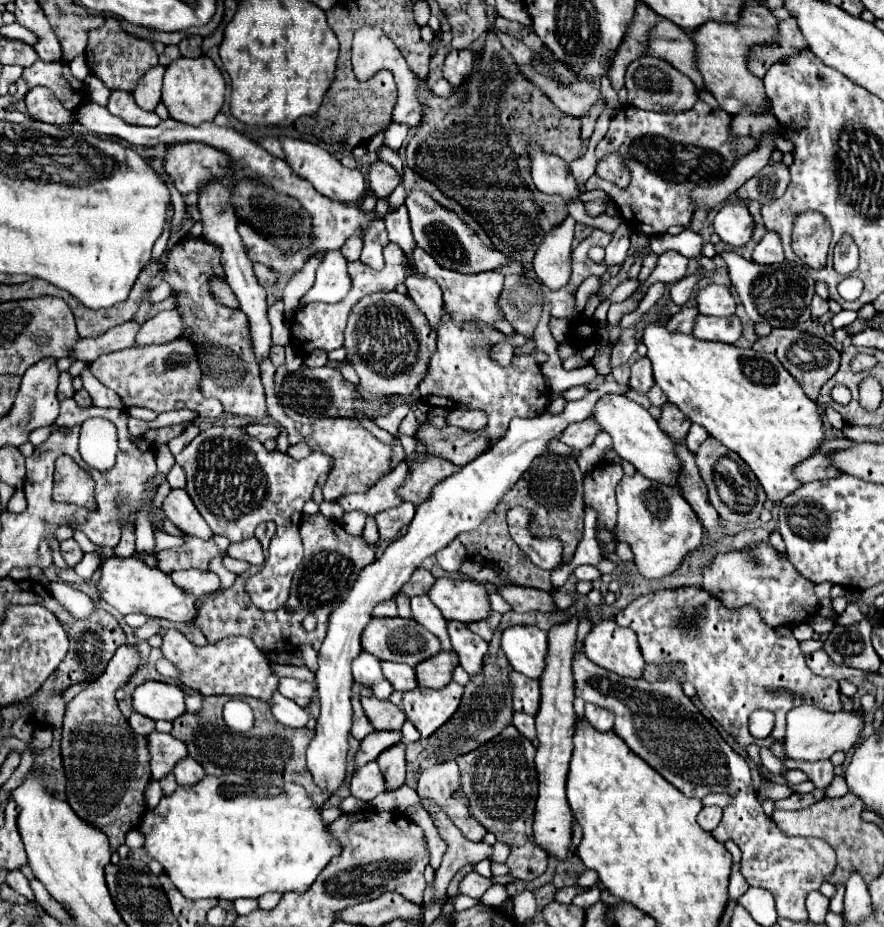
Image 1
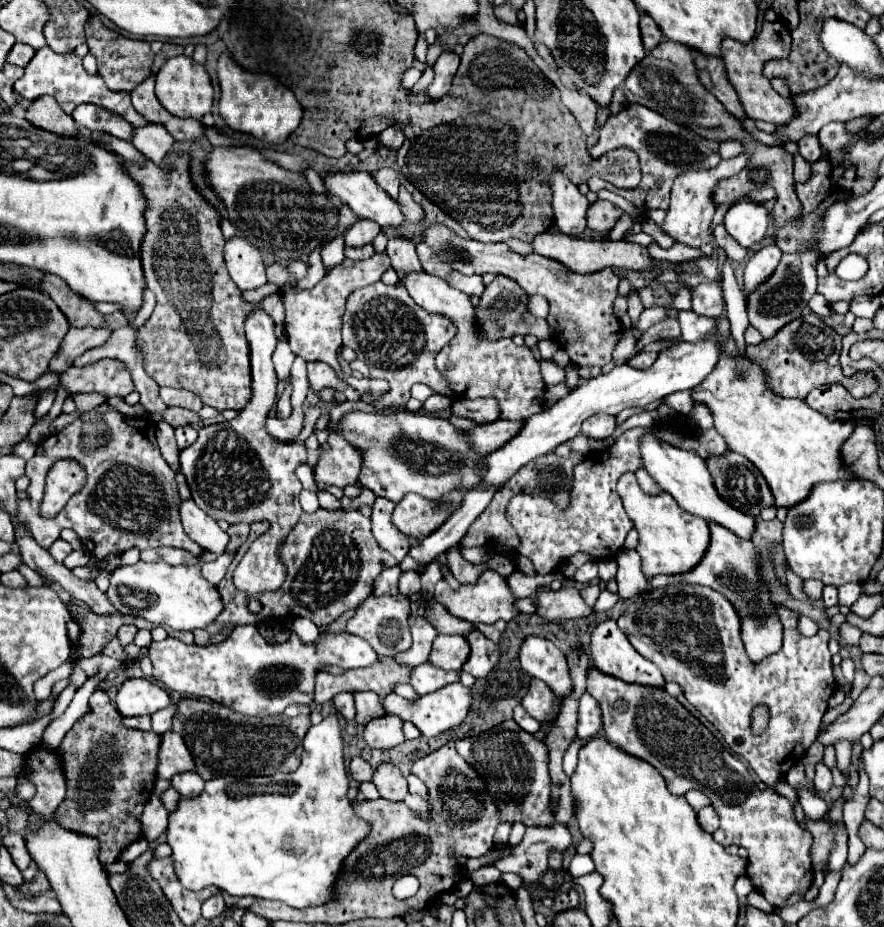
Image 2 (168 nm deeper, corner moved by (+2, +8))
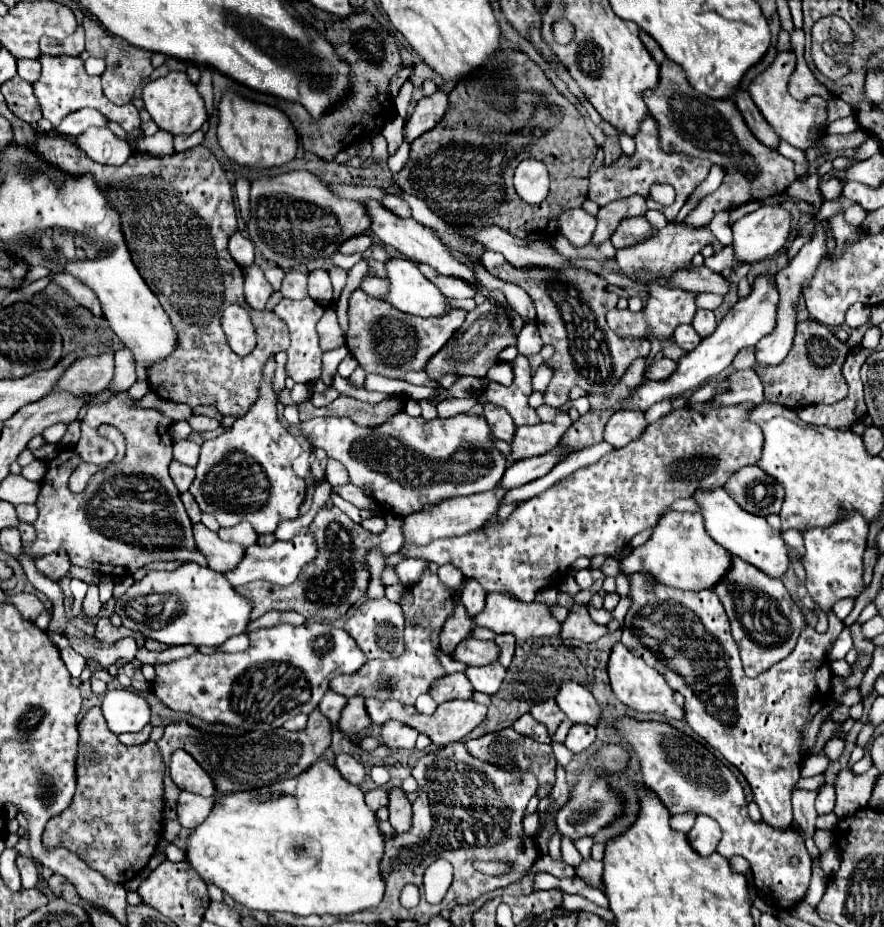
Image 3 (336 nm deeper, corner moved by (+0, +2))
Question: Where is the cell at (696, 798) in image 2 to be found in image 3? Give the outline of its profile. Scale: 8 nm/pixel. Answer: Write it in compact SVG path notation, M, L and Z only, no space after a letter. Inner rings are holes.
M682 812L682 814L674 814L672 816L672 828L680 830L680 832L688 832L694 826L696 820L696 812Z

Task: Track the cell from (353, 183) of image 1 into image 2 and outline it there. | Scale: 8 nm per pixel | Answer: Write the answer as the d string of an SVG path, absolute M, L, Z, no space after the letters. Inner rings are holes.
M368 172L332 174L326 178L326 188L332 196L348 204L358 218L372 220L380 228L398 228L404 222L396 200L386 196Z

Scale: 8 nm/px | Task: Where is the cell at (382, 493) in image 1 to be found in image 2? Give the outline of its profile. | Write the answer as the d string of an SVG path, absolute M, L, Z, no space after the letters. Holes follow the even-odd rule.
M376 498L374 510L372 510L372 532L374 532L374 538L380 542L380 546L384 550L388 550L400 564L404 560L404 556L408 554L408 550L410 550L410 542L392 524L390 516L392 516L394 506L396 504L390 502L390 500Z

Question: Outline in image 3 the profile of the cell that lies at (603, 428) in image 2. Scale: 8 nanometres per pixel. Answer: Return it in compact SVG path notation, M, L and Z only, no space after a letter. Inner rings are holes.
M624 410L620 414L612 414L612 418L604 428L604 440L614 448L622 448L634 438L638 438L644 426L646 426L644 412L636 414L634 410Z

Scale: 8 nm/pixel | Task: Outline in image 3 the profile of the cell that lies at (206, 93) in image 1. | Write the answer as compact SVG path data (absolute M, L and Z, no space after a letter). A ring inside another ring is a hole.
M170 72L164 78L158 78L158 80L148 82L144 86L142 98L144 98L144 106L150 112L150 116L154 118L154 122L162 130L168 130L174 136L176 134L192 134L196 130L200 130L202 124L208 120L204 100L198 94L196 84L190 82L190 78L186 76L186 72Z

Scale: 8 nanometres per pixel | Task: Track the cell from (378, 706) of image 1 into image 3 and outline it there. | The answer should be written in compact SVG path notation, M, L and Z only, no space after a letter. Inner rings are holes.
M354 696L354 698L348 698L348 704L344 708L344 716L342 720L338 722L338 728L348 734L348 736L354 736L354 734L360 734L364 732L368 726L370 726L370 718L368 718L368 712L366 712L366 706L364 706L364 698L362 696Z

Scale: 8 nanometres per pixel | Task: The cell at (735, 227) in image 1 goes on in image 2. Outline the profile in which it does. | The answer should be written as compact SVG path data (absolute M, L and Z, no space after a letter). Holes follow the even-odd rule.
M740 200L724 216L728 234L742 246L752 248L768 234L768 210L762 204Z

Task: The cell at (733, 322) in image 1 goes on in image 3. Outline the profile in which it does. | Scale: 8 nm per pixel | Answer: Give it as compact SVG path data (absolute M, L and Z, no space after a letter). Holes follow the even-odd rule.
M680 324L676 330L674 330L674 340L676 340L676 344L684 350L684 352L688 352L688 350L694 350L698 344L700 344L700 336L698 336L698 332L694 330L694 326L692 324Z

